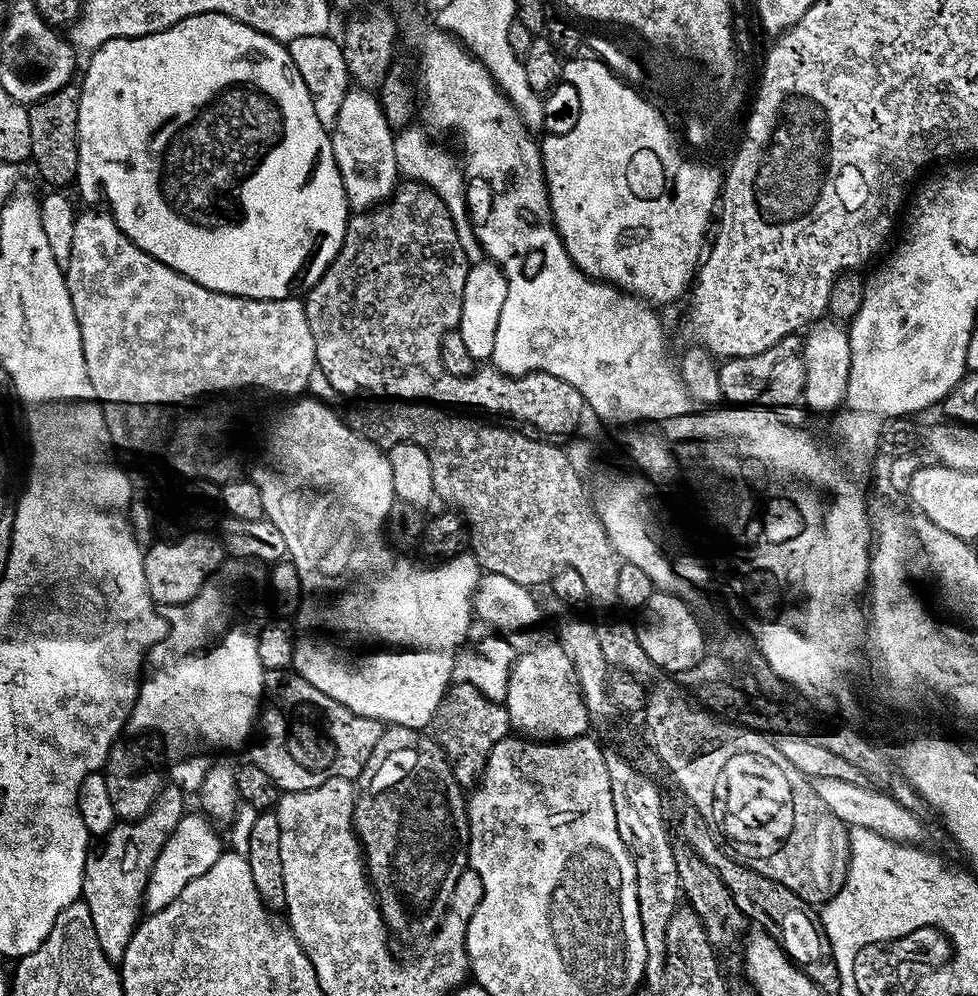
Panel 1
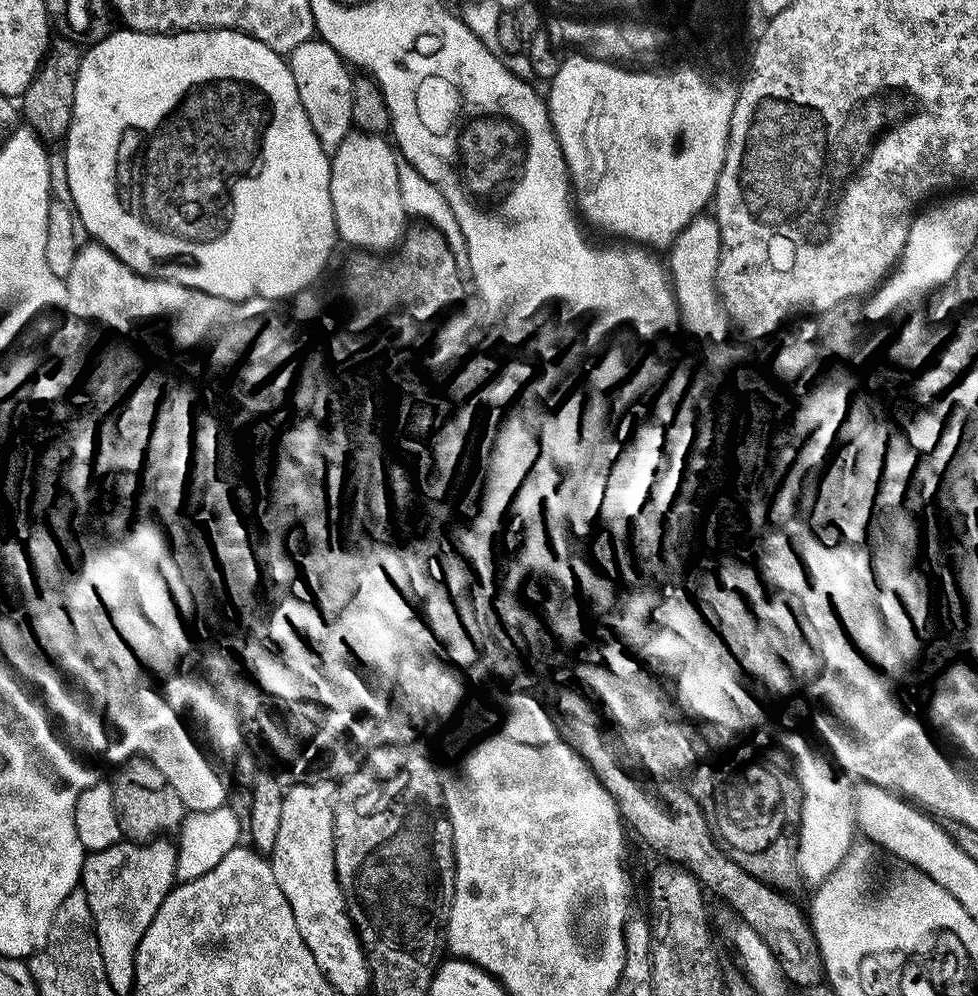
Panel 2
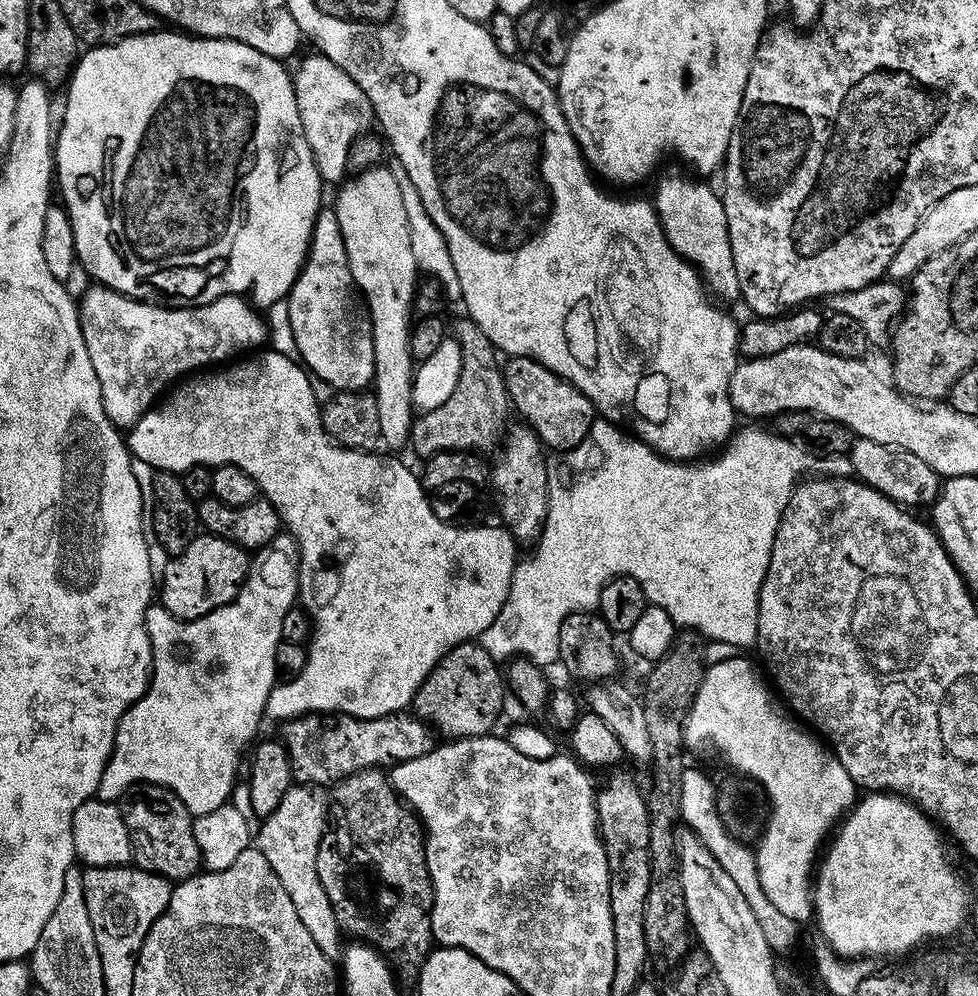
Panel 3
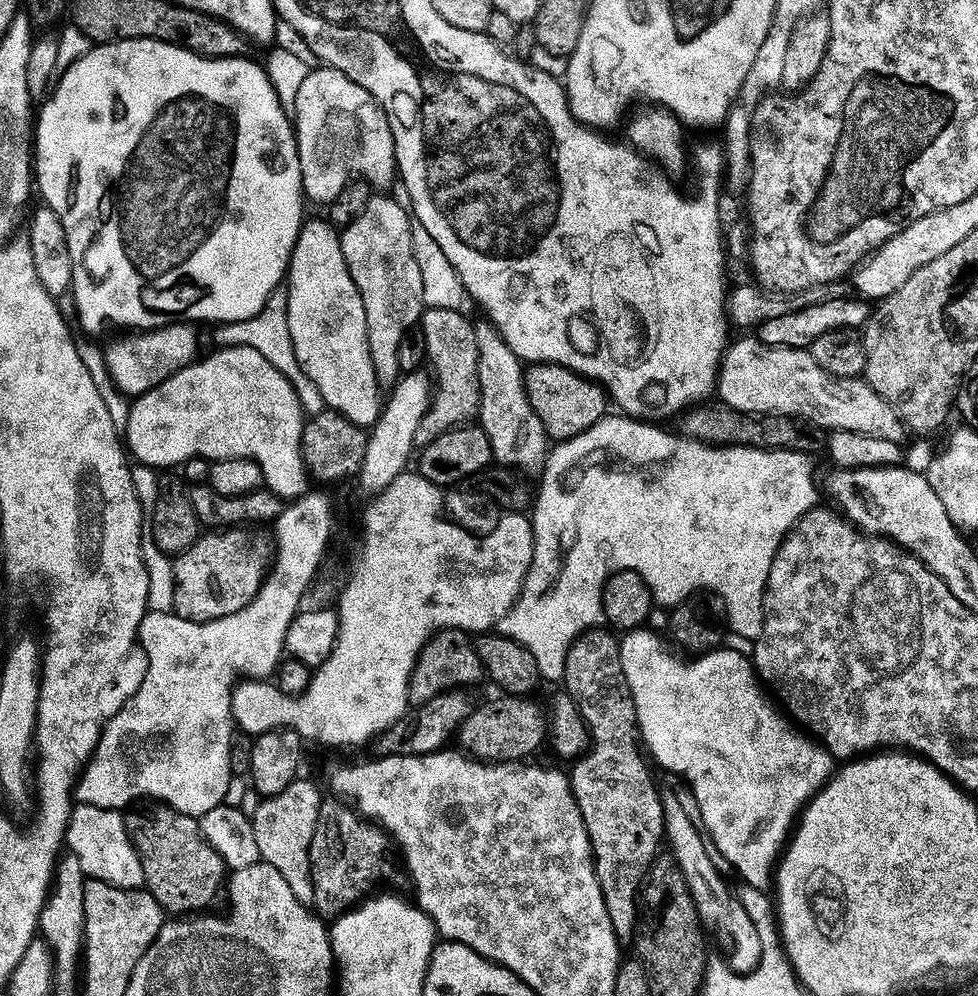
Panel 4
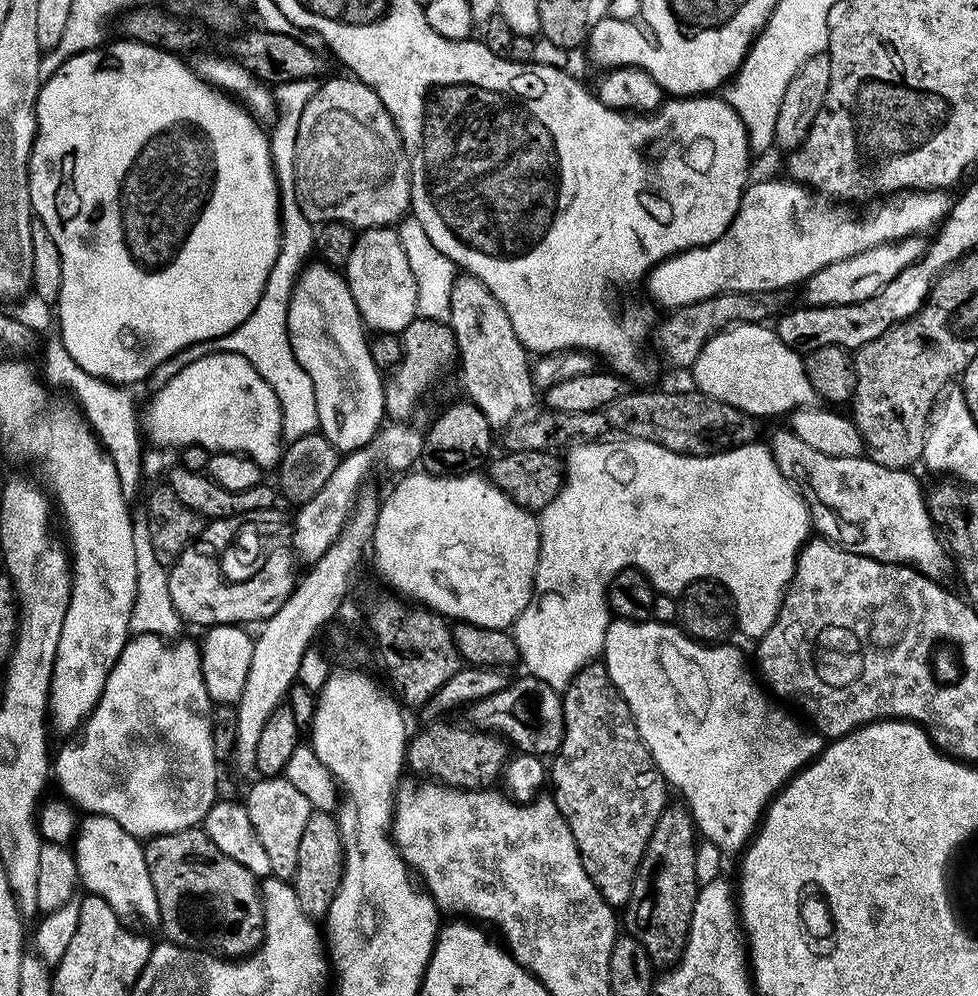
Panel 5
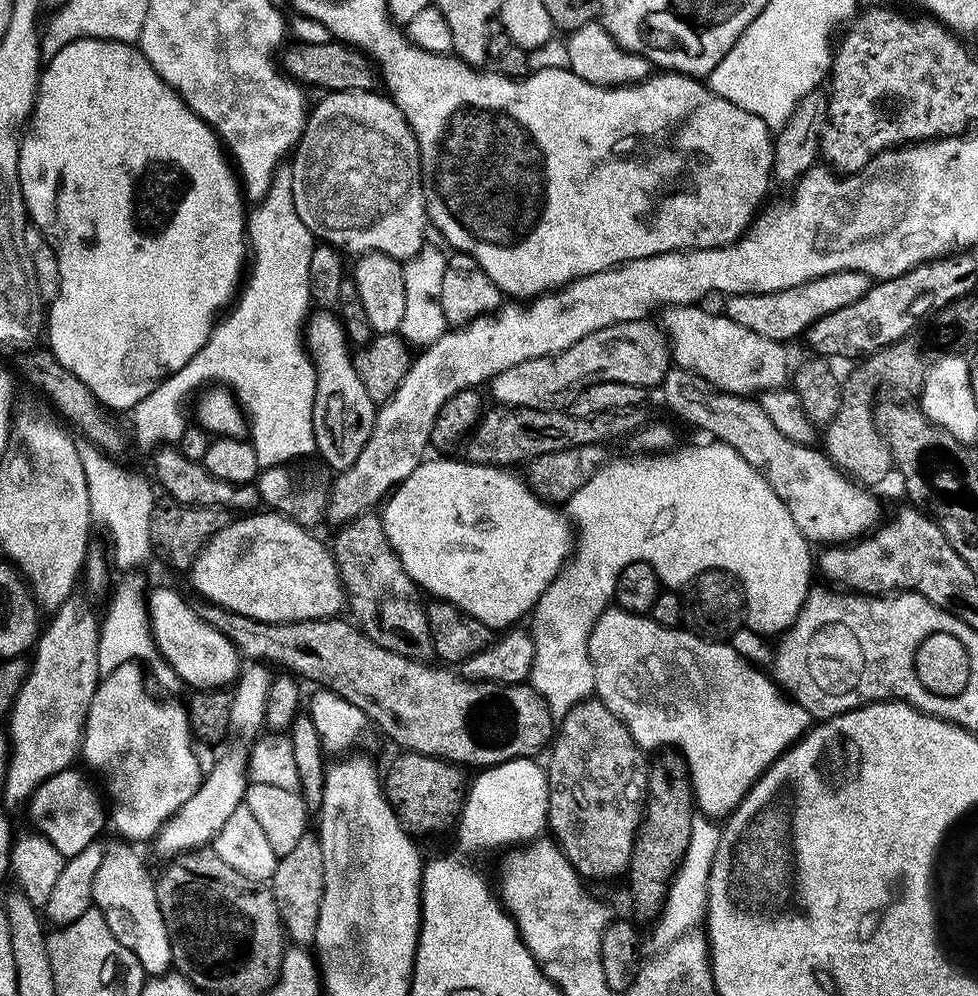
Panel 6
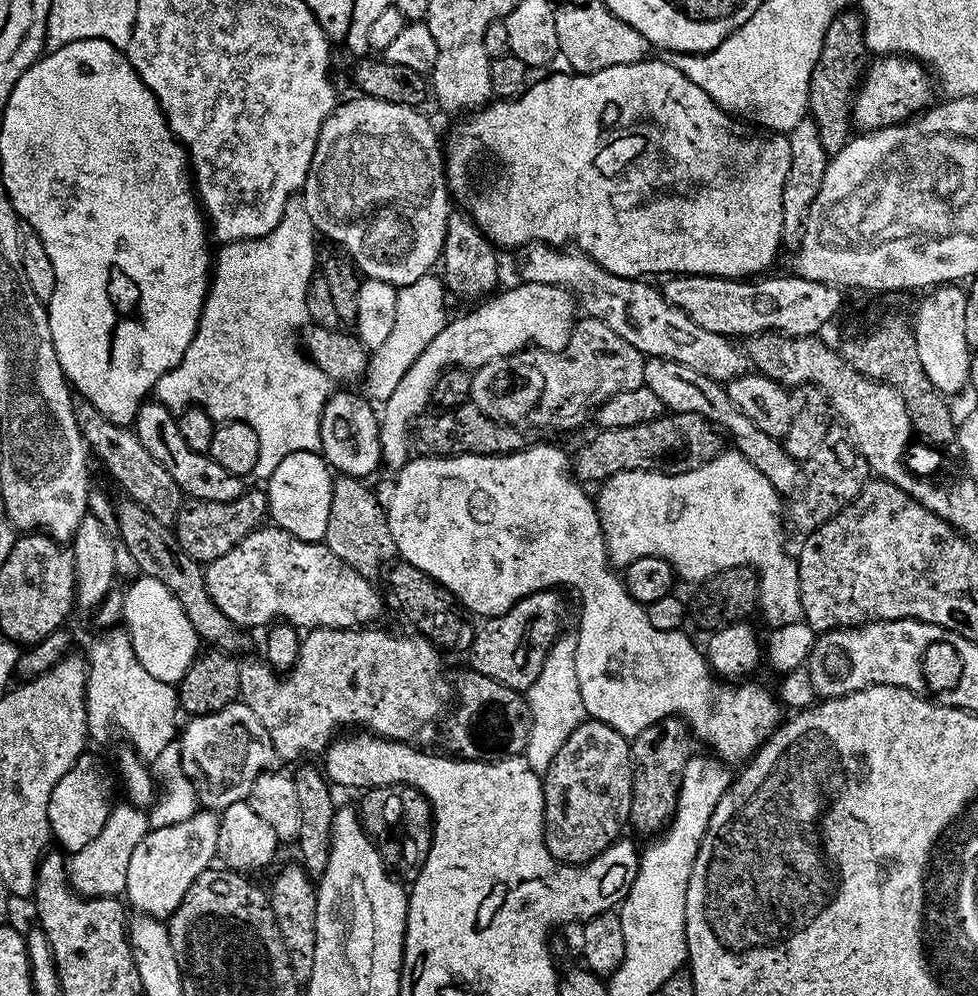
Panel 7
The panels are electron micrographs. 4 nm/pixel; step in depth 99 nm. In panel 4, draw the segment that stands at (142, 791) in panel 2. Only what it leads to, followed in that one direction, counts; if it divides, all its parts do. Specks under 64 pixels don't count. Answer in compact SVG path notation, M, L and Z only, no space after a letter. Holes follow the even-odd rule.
M144 802L139 806L129 807L123 813L123 817L128 837L131 838L138 858L142 862L144 888L160 903L165 913L176 918L184 918L189 914L200 914L211 909L208 907L219 896L221 899L226 888L226 865L218 850L214 850L214 846L206 842L197 817L187 816L174 810L169 804L159 802Z

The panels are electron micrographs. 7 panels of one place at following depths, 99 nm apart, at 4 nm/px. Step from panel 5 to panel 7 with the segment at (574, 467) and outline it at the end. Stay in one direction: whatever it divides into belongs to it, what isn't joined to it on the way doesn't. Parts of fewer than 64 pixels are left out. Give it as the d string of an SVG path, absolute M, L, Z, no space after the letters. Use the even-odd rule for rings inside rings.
M724 450L716 459L706 461L700 468L690 469L688 473L682 473L680 476L667 476L657 471L620 472L616 476L605 480L600 489L602 489L600 497L597 495L594 503L596 511L600 513L600 525L604 531L604 540L608 543L608 559L613 565L627 566L638 558L657 556L672 564L673 572L676 573L681 581L696 580L695 582L703 582L709 576L714 575L714 573L721 572L727 568L742 568L747 566L754 568L756 575L760 577L760 602L758 608L761 613L764 611L764 620L768 623L768 626L781 628L784 624L798 622L802 619L804 611L800 601L800 583L798 582L796 560L784 553L784 528L780 525L780 516L782 520L782 508L780 512L781 497L767 478L746 457L741 456L737 451ZM567 634L557 636L542 666L542 674L538 674L534 686L530 686L526 693L532 711L532 729L522 756L526 764L528 759L529 766L536 774L542 774L548 769L550 762L554 762L554 754L562 750L562 742L566 742L572 731L586 719L582 694L578 690L577 659L577 637Z

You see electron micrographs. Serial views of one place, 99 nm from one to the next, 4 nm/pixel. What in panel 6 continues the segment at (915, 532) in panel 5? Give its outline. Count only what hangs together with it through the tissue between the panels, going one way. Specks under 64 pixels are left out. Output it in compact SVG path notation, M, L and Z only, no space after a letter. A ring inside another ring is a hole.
M678 367L668 370L660 385L660 391L664 394L667 406L678 417L706 430L713 435L711 436L713 439L738 450L746 462L767 478L768 484L790 510L795 526L810 544L818 542L817 544L824 546L842 546L860 539L861 536L867 535L877 527L881 519L879 518L880 504L875 496L869 493L871 491L845 476L819 449L816 451L811 445L794 443L792 439L779 433L755 399L730 395L728 392L713 389L695 372Z

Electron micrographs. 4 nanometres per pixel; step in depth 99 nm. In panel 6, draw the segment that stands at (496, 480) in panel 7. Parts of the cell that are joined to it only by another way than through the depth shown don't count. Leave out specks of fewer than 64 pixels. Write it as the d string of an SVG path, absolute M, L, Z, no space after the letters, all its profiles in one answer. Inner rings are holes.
M428 458L396 485L382 511L386 538L390 538L390 546L394 546L417 589L425 588L427 595L437 600L448 600L493 630L507 630L531 613L541 592L564 569L574 547L574 529L567 515L540 500L514 473L506 468L470 464L463 458ZM615 606L605 608L604 612L596 619L596 625L592 627L592 633L588 639L588 650L592 655L591 662L594 670L594 682L596 683L595 695L628 727L634 742L640 748L675 750L684 757L688 763L688 776L692 780L695 807L709 818L724 818L727 817L728 813L734 811L742 802L744 795L756 784L757 778L785 750L791 748L809 728L813 727L813 718L807 710L789 699L767 671L761 670L748 660L739 659L736 653L730 650L727 643L713 642L711 639L701 638L697 633L681 630L679 627L666 628L656 624L647 615L635 616L629 612L623 612L621 608Z

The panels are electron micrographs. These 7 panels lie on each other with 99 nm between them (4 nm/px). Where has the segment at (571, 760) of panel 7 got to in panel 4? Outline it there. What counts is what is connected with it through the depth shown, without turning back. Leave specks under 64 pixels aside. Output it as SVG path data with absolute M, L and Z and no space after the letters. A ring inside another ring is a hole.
M597 626L573 639L564 659L562 688L572 697L580 717L588 727L588 746L573 763L577 764L570 768L572 793L588 831L592 847L592 869L596 871L598 886L602 890L602 902L606 902L606 914L610 914L610 926L614 926L614 934L621 945L628 946L633 943L638 913L642 908L640 889L658 854L656 847L662 844L665 835L661 789L656 788L656 780L652 777L653 765L637 736L636 707L632 701L630 686L622 674L620 642L611 634L613 635L607 627Z

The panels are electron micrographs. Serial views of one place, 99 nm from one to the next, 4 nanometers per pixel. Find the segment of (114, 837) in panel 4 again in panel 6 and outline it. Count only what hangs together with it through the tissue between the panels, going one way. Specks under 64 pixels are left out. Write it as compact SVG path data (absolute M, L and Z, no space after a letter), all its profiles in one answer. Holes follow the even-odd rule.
M120 842L113 852L105 851L92 887L92 902L106 918L110 934L138 958L144 973L149 977L163 976L174 964L170 934L158 906L153 873L148 873L143 858L132 848L135 847Z

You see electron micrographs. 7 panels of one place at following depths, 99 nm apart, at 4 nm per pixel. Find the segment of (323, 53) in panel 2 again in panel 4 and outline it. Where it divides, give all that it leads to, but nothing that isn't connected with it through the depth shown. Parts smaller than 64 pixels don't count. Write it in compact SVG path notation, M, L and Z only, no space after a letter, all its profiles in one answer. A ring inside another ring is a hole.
M316 66L298 86L290 116L296 129L302 186L309 201L328 206L352 180L388 180L397 175L396 147L382 106L342 70Z

